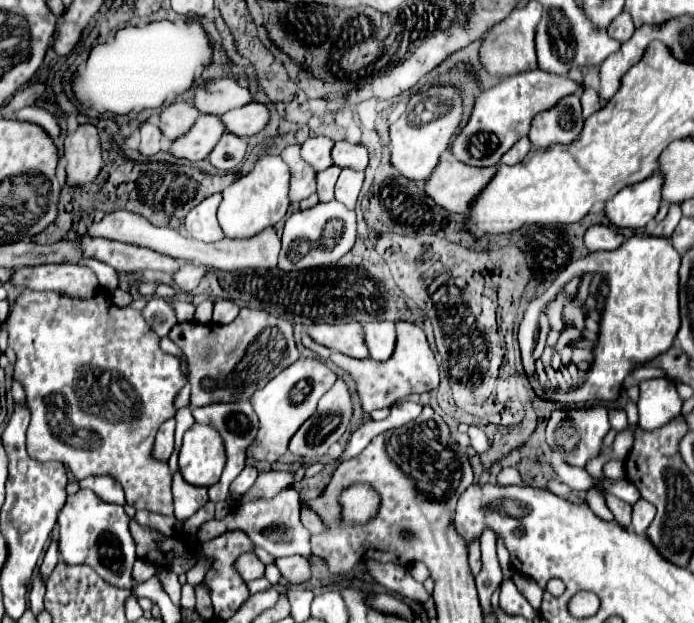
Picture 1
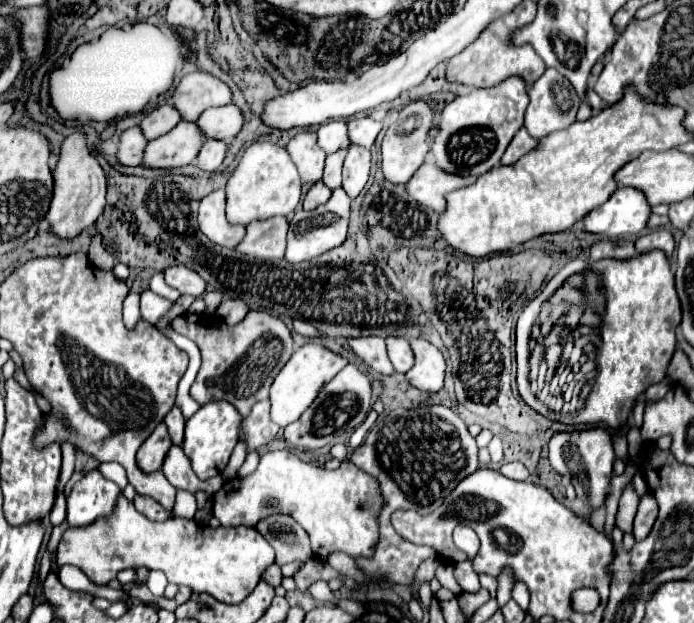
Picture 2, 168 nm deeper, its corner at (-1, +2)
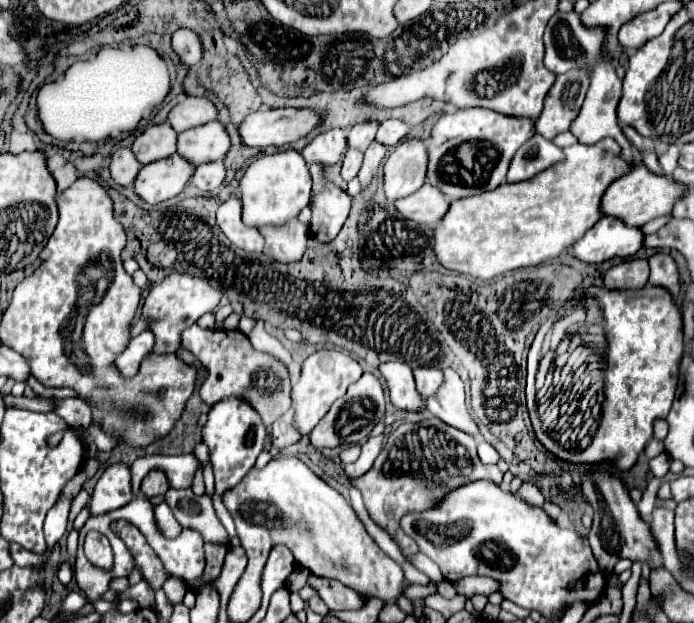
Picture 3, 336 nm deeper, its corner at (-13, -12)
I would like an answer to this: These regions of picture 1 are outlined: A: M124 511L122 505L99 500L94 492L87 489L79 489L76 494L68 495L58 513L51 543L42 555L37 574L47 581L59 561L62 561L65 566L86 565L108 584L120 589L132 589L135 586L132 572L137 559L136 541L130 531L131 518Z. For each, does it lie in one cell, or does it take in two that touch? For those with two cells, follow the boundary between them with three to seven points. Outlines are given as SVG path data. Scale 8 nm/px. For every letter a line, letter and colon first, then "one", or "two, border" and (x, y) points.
A: two, border (56, 528), (56, 548), (61, 560)

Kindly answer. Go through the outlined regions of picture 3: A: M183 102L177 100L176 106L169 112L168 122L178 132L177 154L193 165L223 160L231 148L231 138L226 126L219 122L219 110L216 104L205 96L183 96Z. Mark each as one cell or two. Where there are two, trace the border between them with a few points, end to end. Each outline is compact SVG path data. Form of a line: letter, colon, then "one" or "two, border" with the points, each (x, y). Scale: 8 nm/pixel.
A: two, border (218, 119), (190, 127), (178, 133)

